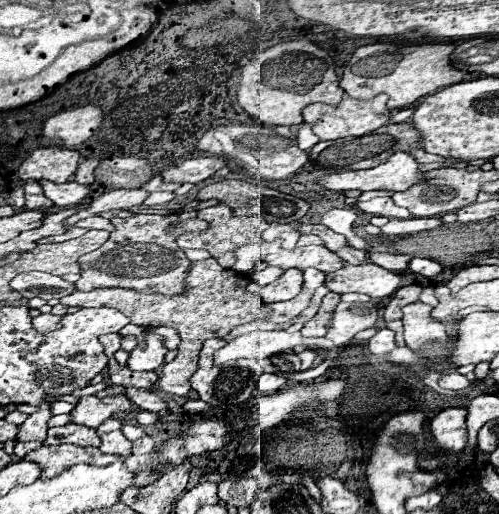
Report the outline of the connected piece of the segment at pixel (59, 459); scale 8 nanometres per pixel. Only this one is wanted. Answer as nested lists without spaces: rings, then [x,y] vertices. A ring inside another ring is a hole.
[[[42,445],[36,451],[30,451],[26,455],[28,461],[34,461],[42,467],[40,477],[56,477],[62,469],[74,465],[74,463],[90,463],[90,465],[108,465],[114,461],[114,455],[104,455],[96,447],[80,447],[80,445],[58,445],[58,447],[46,447]]]

